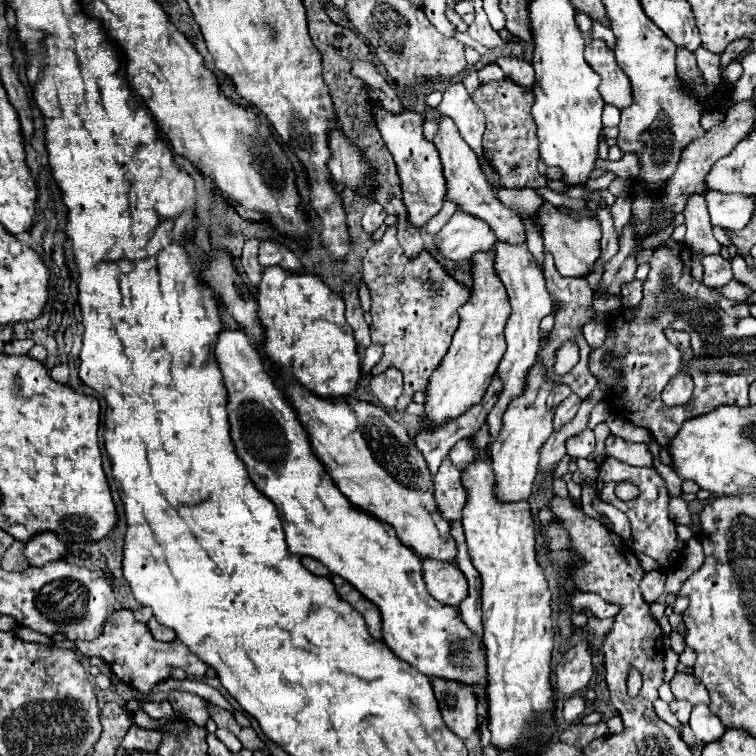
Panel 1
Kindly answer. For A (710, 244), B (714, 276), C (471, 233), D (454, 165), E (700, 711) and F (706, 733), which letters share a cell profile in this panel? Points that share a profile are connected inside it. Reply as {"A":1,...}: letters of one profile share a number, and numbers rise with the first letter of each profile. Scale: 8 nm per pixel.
{"A":1,"B":2,"C":3,"D":4,"E":5,"F":5}

